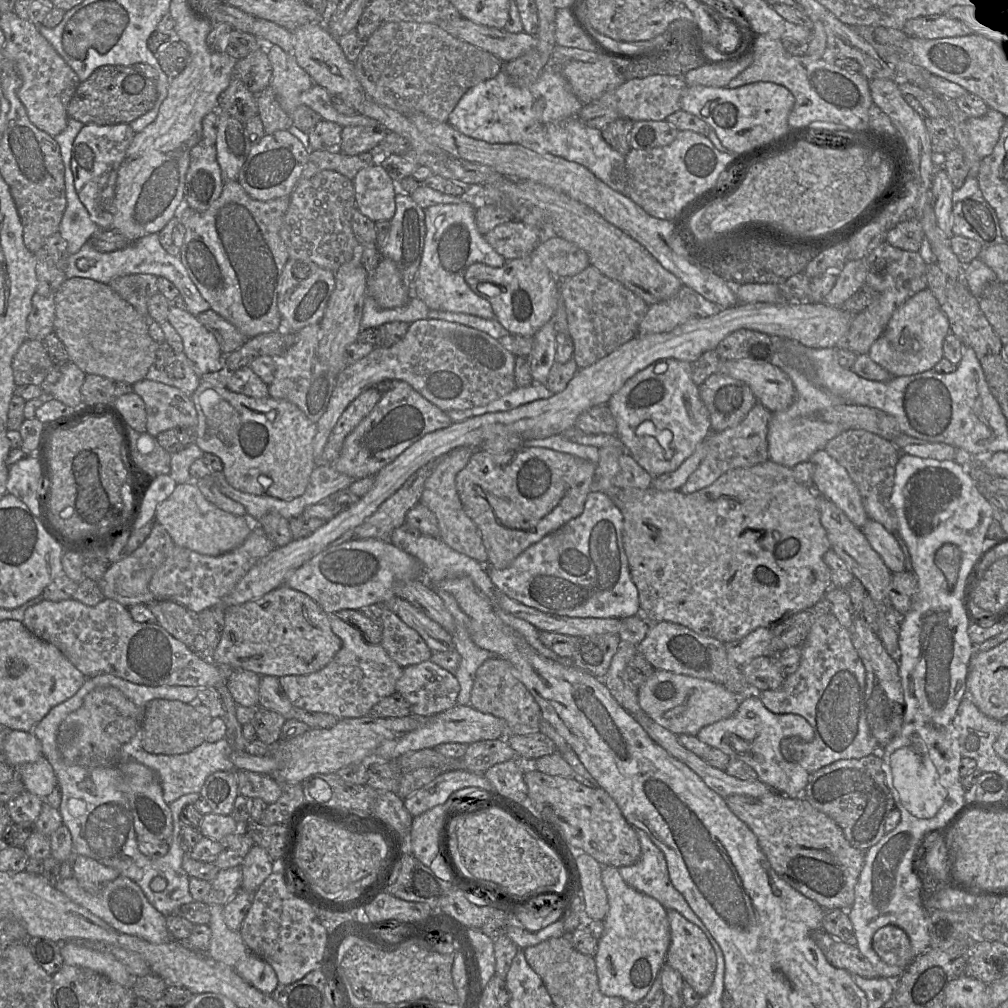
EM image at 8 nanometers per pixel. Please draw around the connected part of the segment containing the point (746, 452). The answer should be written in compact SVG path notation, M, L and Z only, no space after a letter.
M757 403L737 426L722 432L711 432L706 438L707 453L699 467L689 476L679 491L689 494L711 485L721 475L737 468L750 468L769 460L768 424L773 413Z

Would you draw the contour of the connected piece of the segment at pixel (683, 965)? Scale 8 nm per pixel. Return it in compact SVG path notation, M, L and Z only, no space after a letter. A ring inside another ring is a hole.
M667 910L670 946L666 955L665 964L678 971L684 981L689 984L695 992L705 996L714 979L716 969L716 955L705 933L695 924L688 921L679 912Z

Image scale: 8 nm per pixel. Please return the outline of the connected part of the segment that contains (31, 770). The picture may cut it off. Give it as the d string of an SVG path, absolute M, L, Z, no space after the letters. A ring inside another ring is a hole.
M45 756L34 763L24 764L17 770L26 790L43 801L58 785L54 770Z

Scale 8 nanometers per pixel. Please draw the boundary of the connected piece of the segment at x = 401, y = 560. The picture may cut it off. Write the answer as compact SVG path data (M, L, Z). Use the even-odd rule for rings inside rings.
M350 538L316 554L286 579L289 587L311 597L329 615L344 609L383 606L395 596L395 584L421 576L421 567L412 555L389 540Z

